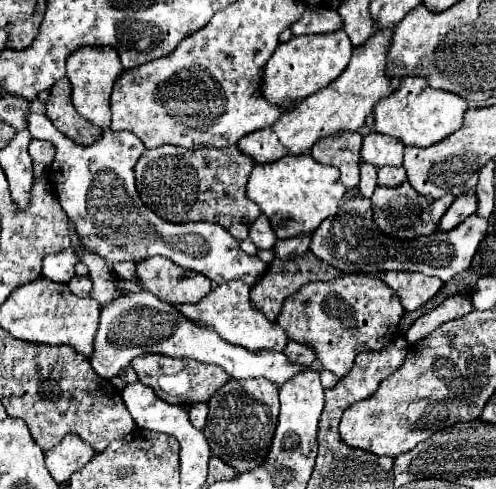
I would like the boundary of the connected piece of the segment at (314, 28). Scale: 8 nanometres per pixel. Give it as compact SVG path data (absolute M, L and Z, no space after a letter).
M315 9L315 11L305 11L299 21L291 25L293 35L309 35L309 33L331 33L343 27L343 21L337 11L333 9Z

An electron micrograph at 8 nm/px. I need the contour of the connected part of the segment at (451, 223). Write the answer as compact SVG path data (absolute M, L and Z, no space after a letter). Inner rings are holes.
M463 193L455 197L453 205L447 209L447 213L439 221L439 231L455 229L461 221L465 221L471 213L477 211L477 205L479 205L479 199L475 197L475 193Z

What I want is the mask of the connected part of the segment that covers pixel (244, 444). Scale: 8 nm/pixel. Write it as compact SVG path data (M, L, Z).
M263 377L227 381L227 385L223 385L209 401L205 435L209 439L211 453L221 457L239 473L257 467L267 455L267 449L271 445L277 415L279 415L279 399L275 383Z

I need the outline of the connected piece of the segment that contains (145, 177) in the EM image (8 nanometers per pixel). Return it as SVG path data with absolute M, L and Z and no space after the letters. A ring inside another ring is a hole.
M159 145L155 149L145 149L135 165L137 191L141 201L165 221L215 221L231 231L237 241L249 237L259 249L273 249L277 237L271 229L271 223L261 215L259 205L245 197L245 183L253 165L255 161L251 161L251 157L245 153L239 153L237 145L221 149L183 149L173 145Z

